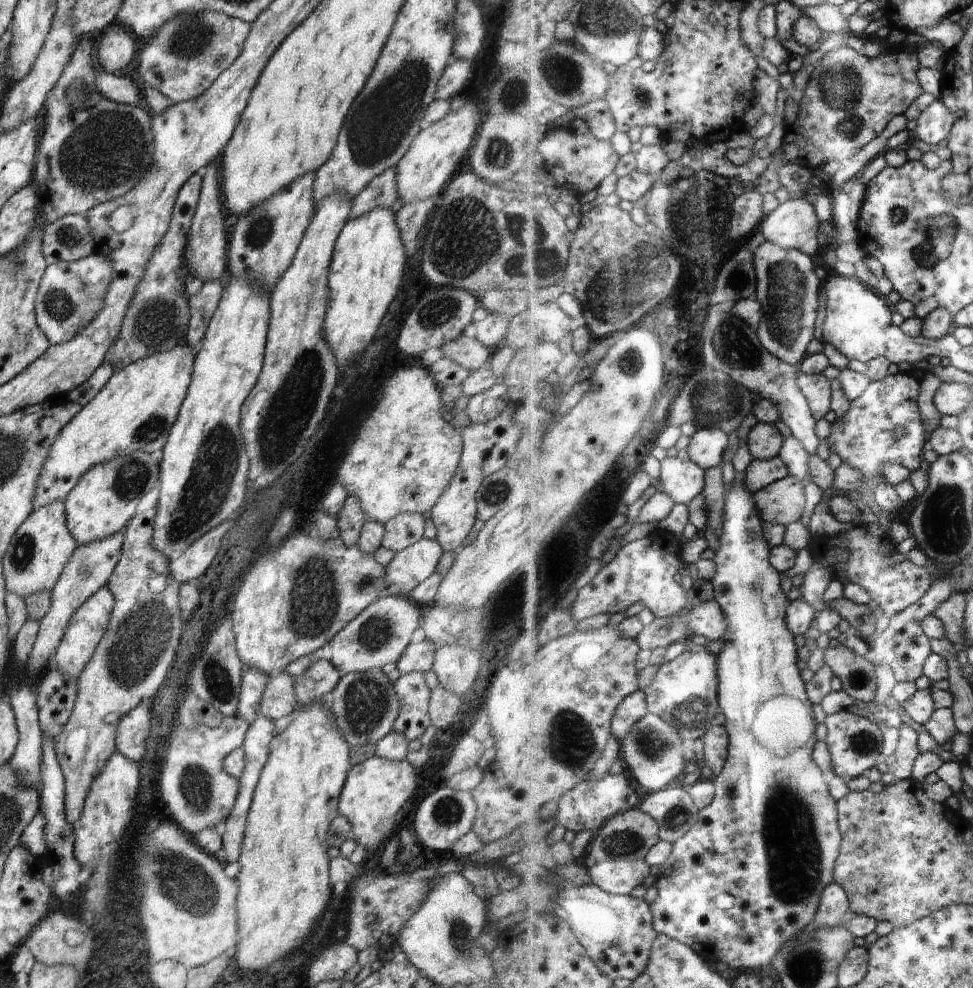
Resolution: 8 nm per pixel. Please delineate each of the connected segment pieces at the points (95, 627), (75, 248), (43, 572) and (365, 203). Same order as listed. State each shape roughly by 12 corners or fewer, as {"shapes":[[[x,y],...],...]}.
{"shapes":[[[108,586],[72,617],[54,653],[76,681],[106,632],[114,603]],[[84,215],[43,227],[47,265],[97,252]],[[65,502],[33,510],[3,558],[7,592],[51,594],[76,547]],[[392,166],[353,199],[349,220],[398,199]]]}

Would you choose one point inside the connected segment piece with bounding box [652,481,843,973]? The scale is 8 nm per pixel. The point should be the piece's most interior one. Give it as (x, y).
(743, 885)

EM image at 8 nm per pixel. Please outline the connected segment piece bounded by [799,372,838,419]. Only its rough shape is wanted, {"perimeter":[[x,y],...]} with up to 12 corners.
{"perimeter":[[801,372],[803,389],[817,419],[832,410],[832,382]]}

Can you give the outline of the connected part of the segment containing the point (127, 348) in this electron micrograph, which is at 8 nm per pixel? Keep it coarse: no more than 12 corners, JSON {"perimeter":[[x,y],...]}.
{"perimeter":[[205,170],[178,192],[169,230],[104,362],[114,373],[186,343],[180,266]]}

